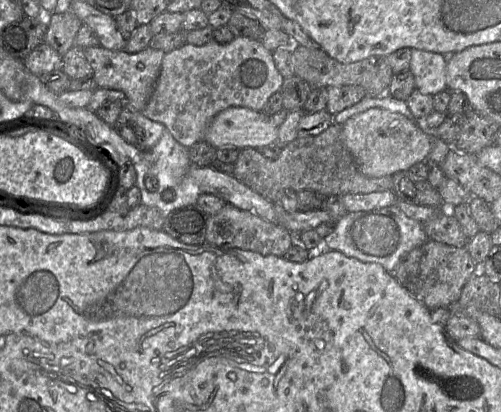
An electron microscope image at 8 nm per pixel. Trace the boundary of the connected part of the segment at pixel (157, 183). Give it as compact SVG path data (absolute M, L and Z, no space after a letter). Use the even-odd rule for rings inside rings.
M134 111L133 121L142 130L141 148L149 150L143 151L143 159L133 164L136 172L135 186L140 190L141 203L158 208L164 216L184 206L195 206L202 193L198 184L187 176L191 165L188 148L179 144L162 124L150 120L142 112ZM167 189L174 190L174 198L170 201L163 199L163 192Z

